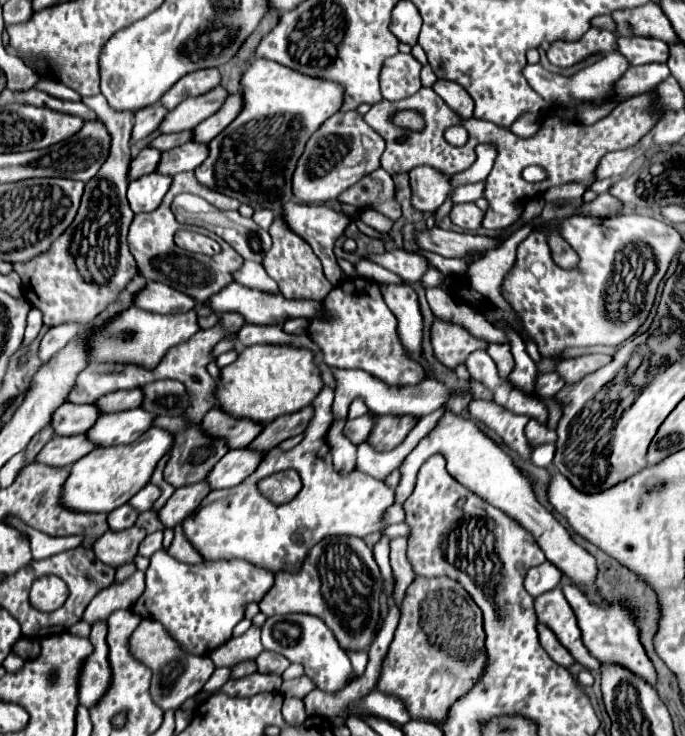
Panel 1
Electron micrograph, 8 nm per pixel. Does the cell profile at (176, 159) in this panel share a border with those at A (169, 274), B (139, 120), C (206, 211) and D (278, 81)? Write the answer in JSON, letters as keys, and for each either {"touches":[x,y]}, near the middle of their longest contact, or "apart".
{"A":{"touches":[183,171]},"B":"apart","C":"apart","D":{"touches":[206,158]}}

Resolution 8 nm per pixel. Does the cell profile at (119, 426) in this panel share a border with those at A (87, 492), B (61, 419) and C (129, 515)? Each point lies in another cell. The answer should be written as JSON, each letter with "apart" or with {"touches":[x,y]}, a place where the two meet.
{"A":{"touches":[126,443]},"B":{"touches":[93,423]},"C":"apart"}

